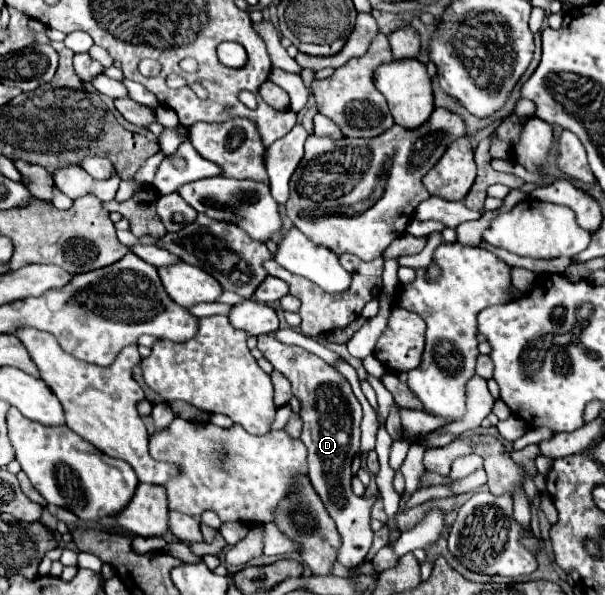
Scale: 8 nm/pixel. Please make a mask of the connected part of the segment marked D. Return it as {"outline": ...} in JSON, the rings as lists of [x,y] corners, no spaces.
{"outline":[[[265,334],[257,340],[257,348],[261,350],[261,354],[275,366],[275,370],[281,370],[281,374],[291,382],[293,394],[301,402],[301,440],[307,446],[309,478],[341,534],[337,562],[341,562],[349,570],[355,570],[359,564],[363,564],[371,548],[371,506],[379,498],[379,490],[369,498],[359,498],[351,490],[351,460],[359,450],[359,424],[363,416],[361,404],[355,398],[349,382],[319,356],[299,346],[287,346],[279,342],[275,334]]]}

